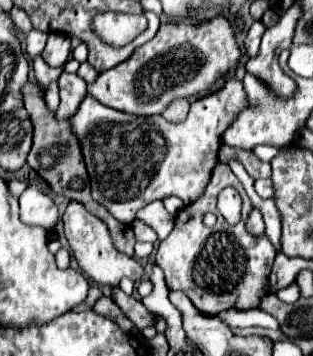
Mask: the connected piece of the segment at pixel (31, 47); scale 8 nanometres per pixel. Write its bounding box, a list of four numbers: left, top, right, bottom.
[25,29,47,59]

